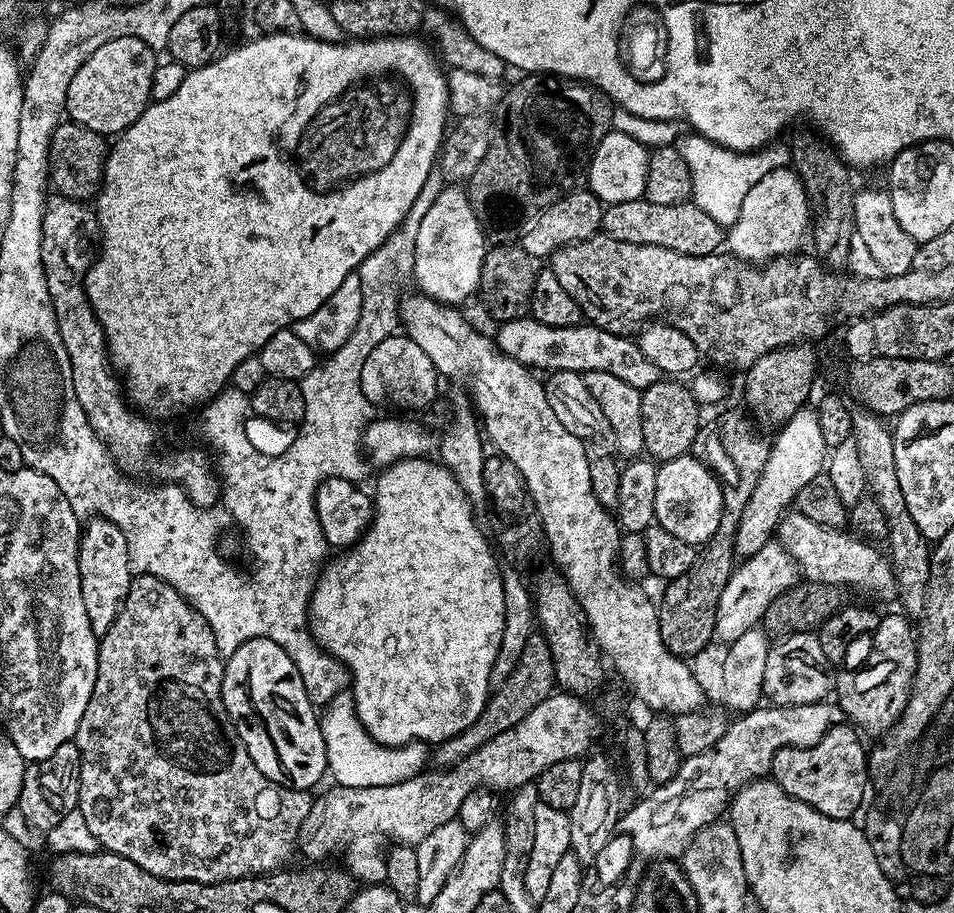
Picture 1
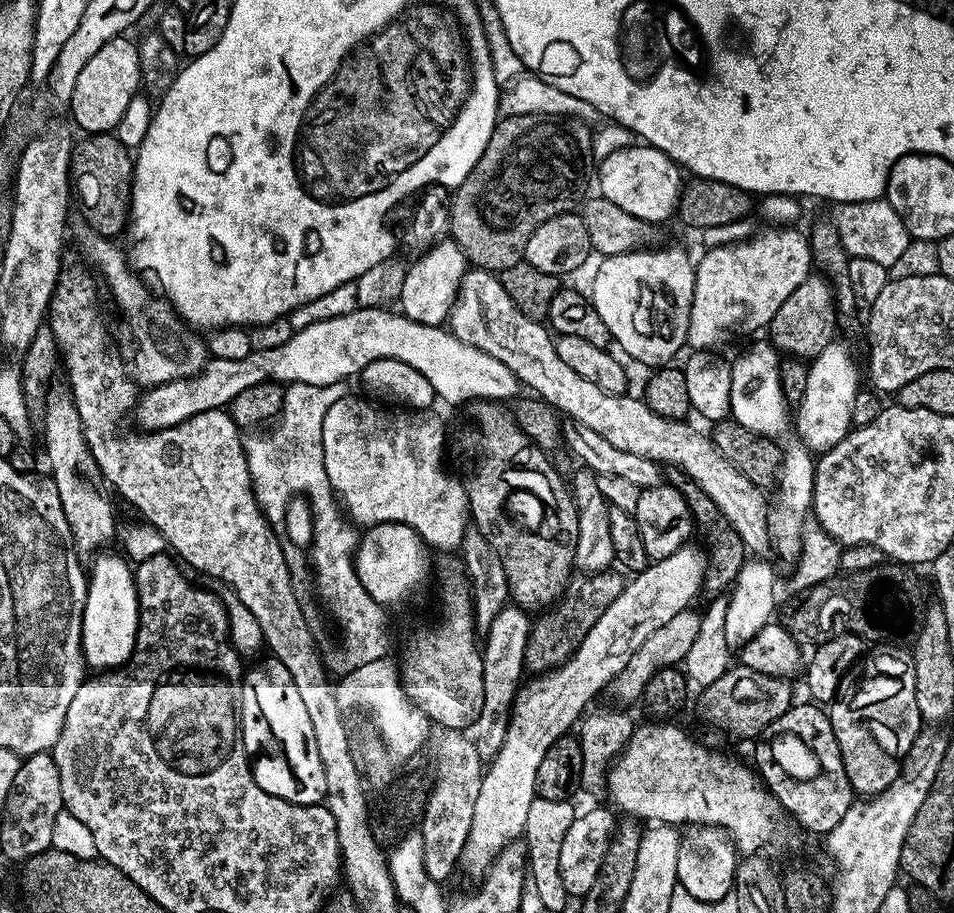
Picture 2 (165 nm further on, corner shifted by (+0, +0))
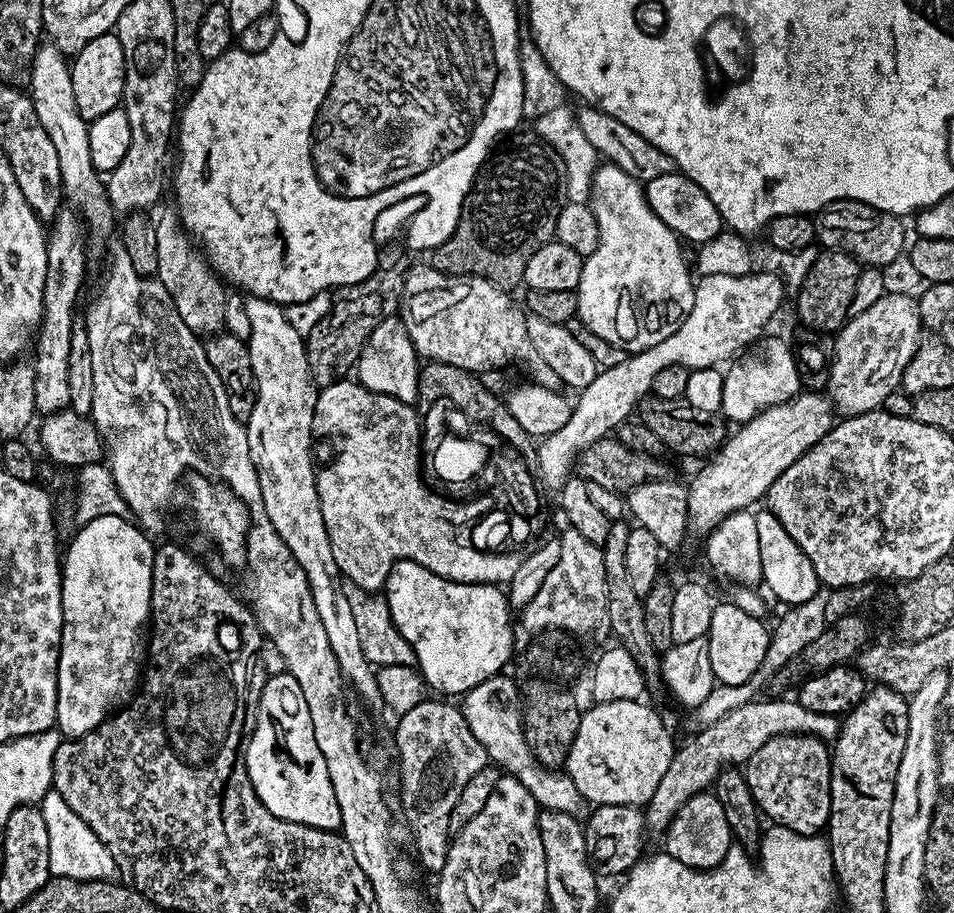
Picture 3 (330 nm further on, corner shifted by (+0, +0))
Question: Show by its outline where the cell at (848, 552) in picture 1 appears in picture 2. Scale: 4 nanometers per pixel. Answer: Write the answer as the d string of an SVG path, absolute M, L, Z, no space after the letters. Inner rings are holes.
M482 268L465 271L458 298L446 319L447 327L462 342L478 346L490 358L498 358L515 374L529 393L535 394L550 407L555 408L569 421L594 430L614 450L626 450L626 454L638 454L638 458L653 460L658 466L669 464L681 468L715 504L723 523L742 538L745 549L752 554L764 554L770 548L768 530L769 505L764 504L765 493L745 474L740 473L712 443L711 435L699 432L687 419L662 418L650 410L639 395L628 396L602 390L594 382L582 378L570 370L562 358L558 358L553 333L539 320L526 318L518 306L506 294L499 275Z

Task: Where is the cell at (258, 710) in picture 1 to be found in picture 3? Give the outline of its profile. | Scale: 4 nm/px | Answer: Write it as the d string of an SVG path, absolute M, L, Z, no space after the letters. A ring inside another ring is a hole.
M280 670L277 676L272 676L265 682L264 689L260 692L260 701L257 704L255 701L254 704L254 724L255 720L256 729L253 732L251 729L250 735L247 737L246 751L243 753L243 757L244 765L248 767L248 777L258 794L258 798L262 802L262 806L266 806L266 810L270 810L270 814L274 814L283 820L298 822L306 826L314 826L315 828L339 829L340 811L338 810L338 802L334 798L334 786L330 782L330 774L326 770L326 758L322 758L322 750L318 750L318 742L314 738L314 726L310 722L310 706L306 706L306 698L302 698L302 686L298 686L296 679L287 670Z

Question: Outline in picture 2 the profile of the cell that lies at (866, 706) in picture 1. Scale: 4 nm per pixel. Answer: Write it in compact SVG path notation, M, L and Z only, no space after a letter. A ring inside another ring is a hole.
M907 647L880 648L870 656L863 661L864 676L858 677L853 684L845 683L827 709L834 726L834 738L838 738L838 750L846 766L846 778L853 793L864 798L884 792L900 777L906 754L922 730L922 721L915 701L914 662L911 651Z

